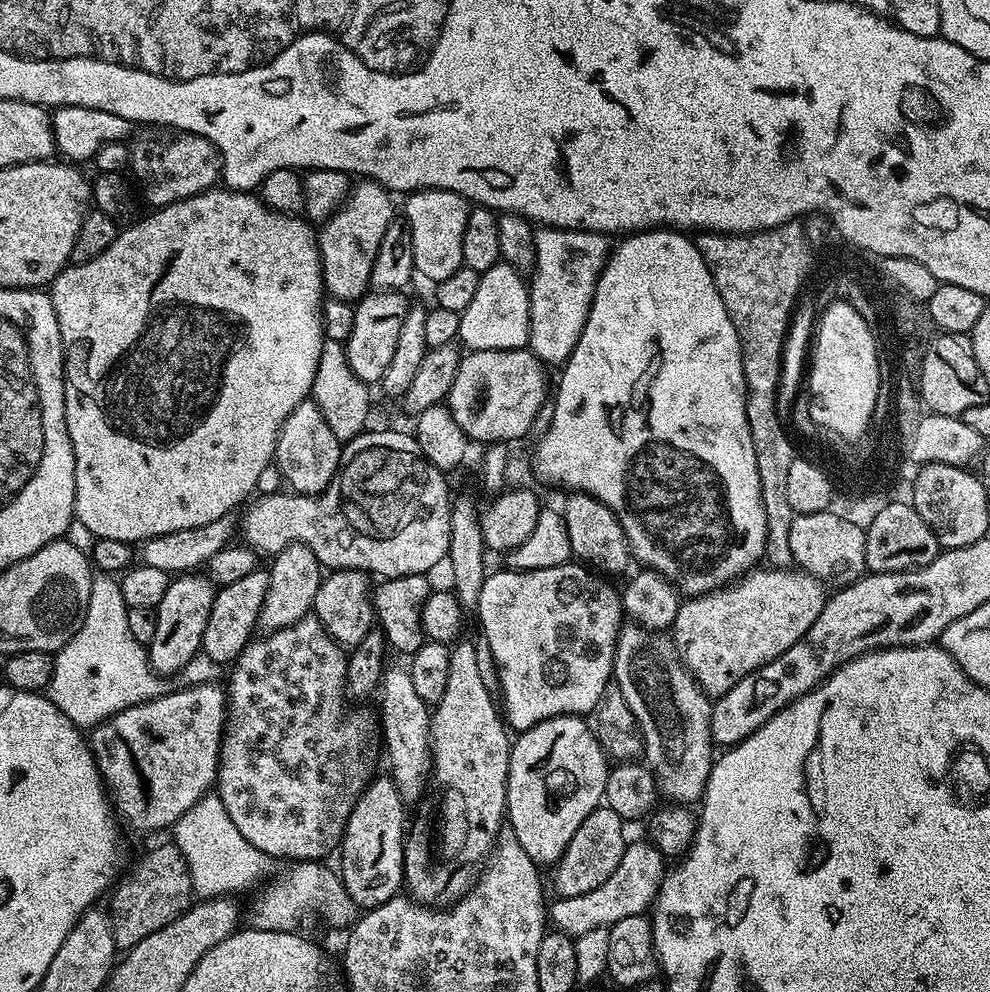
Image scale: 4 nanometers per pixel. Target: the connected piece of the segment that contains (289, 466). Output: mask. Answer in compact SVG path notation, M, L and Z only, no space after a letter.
M309 398L289 414L276 439L274 468L284 475L284 480L293 493L302 496L319 496L334 478L340 465L342 442L330 430L322 410L318 410L316 401Z

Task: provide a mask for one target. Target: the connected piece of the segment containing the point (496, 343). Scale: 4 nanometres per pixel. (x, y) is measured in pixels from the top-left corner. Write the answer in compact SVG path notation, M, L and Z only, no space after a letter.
M501 262L499 264L495 264L490 268L490 270L481 273L480 280L478 284L478 289L474 294L473 301L470 302L470 305L467 306L466 310L460 315L460 324L459 324L459 341L462 341L466 344L464 345L469 351L476 350L490 350L490 349L518 349L523 348L528 343L529 338L529 328L530 328L530 295L527 283L525 279L522 280L523 275L516 269L516 267L509 265L508 263Z

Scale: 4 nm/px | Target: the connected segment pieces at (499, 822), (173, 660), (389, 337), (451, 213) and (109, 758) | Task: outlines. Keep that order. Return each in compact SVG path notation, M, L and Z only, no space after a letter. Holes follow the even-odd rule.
M461 639L451 645L451 650L446 694L442 694L432 712L430 779L424 795L415 805L416 817L413 820L411 817L404 846L403 887L411 899L425 906L451 906L472 887L478 876L475 864L479 865L496 847L506 824L508 807L508 763L512 753L509 729L497 701L496 704L492 701L493 691L482 683L472 640Z
M180 574L169 583L166 595L154 610L154 638L147 645L148 663L161 678L183 673L184 667L201 651L206 622L214 606L217 589L204 574ZM200 575L200 576L198 576Z
M372 290L355 305L354 330L350 330L350 338L344 344L344 353L350 362L350 370L354 370L356 377L369 386L375 385L382 374L386 374L386 366L390 366L390 357L398 347L400 327L410 307L410 301L404 295L403 291Z
M423 188L420 192L411 193L404 204L403 219L408 222L410 230L410 242L414 246L414 266L419 275L424 275L431 282L438 282L442 278L450 278L454 270L462 267L462 233L466 230L466 218L470 211L470 201L465 196L450 190L438 190L437 188Z
M219 683L210 684L193 684L191 686L181 687L181 692L169 691L167 694L161 694L154 700L147 700L144 704L135 704L133 708L127 708L112 716L109 720L104 720L101 724L96 725L90 732L90 747L92 757L96 759L96 765L100 771L100 776L104 780L105 789L114 805L115 811L121 817L125 816L134 827L140 832L152 832L155 828L164 828L174 826L194 802L201 800L203 796L209 795L213 791L216 774L220 771L220 742L224 739L224 726L228 719L228 698L223 687L219 688Z

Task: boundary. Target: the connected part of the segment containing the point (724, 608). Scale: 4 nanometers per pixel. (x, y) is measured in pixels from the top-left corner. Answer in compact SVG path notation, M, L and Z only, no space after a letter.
M757 566L725 587L707 592L705 596L685 599L670 627L672 643L676 645L680 660L688 668L689 674L695 676L709 698L726 696L735 684L746 678L746 674L759 672L762 666L766 666L766 662L778 658L778 654L786 654L794 642L805 636L822 614L826 601L824 591L825 585L806 571L792 566Z

